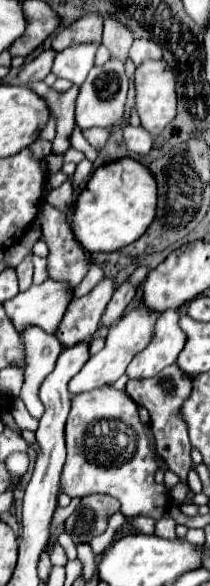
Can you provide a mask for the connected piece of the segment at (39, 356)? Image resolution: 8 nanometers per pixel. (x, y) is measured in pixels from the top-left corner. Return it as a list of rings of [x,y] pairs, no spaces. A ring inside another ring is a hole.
[[[28,327],[22,333],[22,339],[26,343],[26,363],[28,365],[26,365],[20,399],[24,401],[28,413],[34,419],[40,419],[40,415],[44,413],[44,407],[42,407],[42,401],[38,399],[38,389],[40,389],[42,379],[50,373],[50,367],[54,367],[62,347],[54,335],[48,335],[38,327]]]

